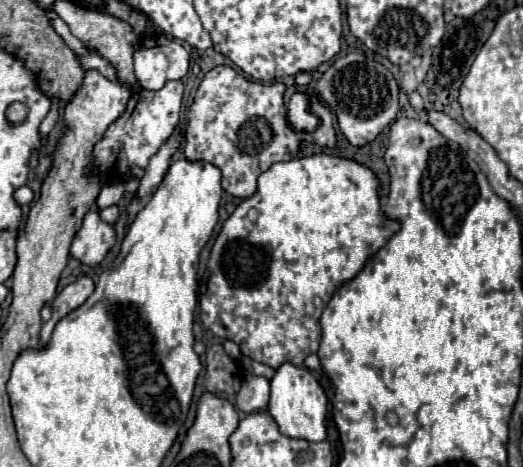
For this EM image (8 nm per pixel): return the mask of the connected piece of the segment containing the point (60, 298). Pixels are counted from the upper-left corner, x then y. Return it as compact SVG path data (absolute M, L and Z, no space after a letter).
M79 277L77 281L65 285L57 293L57 297L55 297L55 301L51 305L51 311L53 311L51 319L45 321L43 327L41 327L41 343L43 345L49 341L51 331L57 325L57 321L63 319L67 313L71 313L73 309L77 309L79 305L83 305L83 301L93 293L93 289L95 289L95 283L91 281L91 277Z

